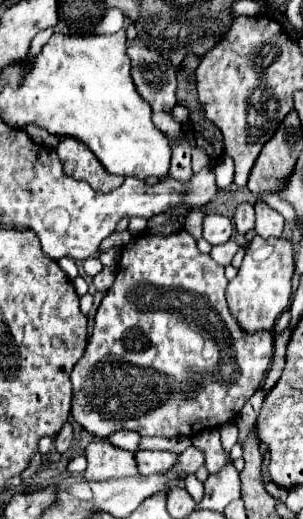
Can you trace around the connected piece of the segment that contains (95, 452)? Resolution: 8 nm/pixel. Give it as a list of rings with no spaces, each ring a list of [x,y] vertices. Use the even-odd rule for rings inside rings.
[[[94,438],[86,448],[88,468],[84,472],[86,480],[110,480],[120,476],[136,476],[136,460],[132,452],[126,452],[106,438]]]

